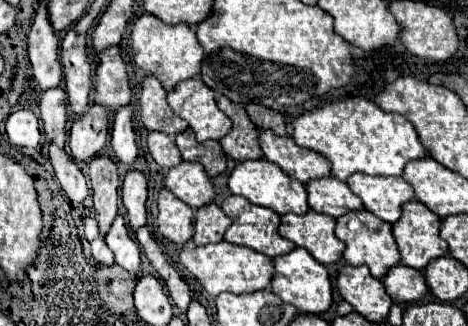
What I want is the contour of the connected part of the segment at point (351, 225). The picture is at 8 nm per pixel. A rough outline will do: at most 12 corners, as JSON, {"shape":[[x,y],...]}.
{"shape":[[373,213],[339,217],[343,259],[385,277],[399,265],[391,225]]}

